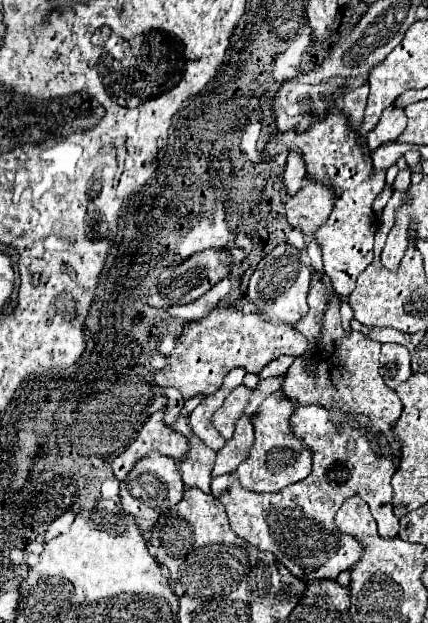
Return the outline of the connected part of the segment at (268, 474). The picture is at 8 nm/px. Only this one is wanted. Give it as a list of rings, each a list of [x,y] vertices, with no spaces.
[[[281,391],[269,395],[257,411],[255,419],[255,443],[249,453],[249,459],[243,461],[235,477],[245,489],[255,491],[255,493],[269,493],[269,491],[279,491],[295,481],[305,479],[311,473],[311,453],[301,445],[293,433],[289,431],[289,417],[291,417],[291,405],[287,401],[279,401]]]

